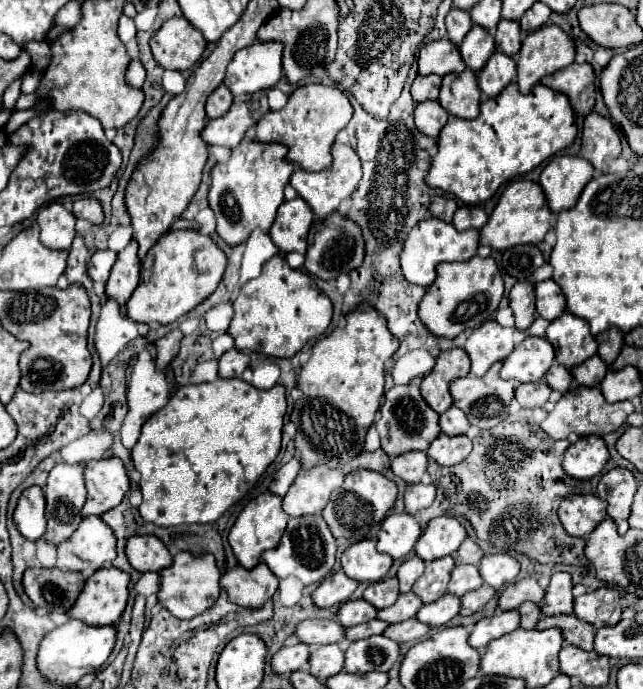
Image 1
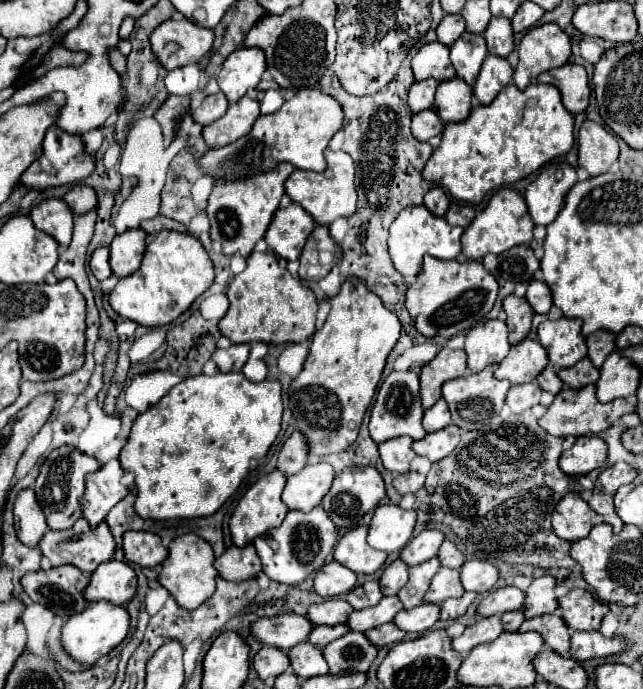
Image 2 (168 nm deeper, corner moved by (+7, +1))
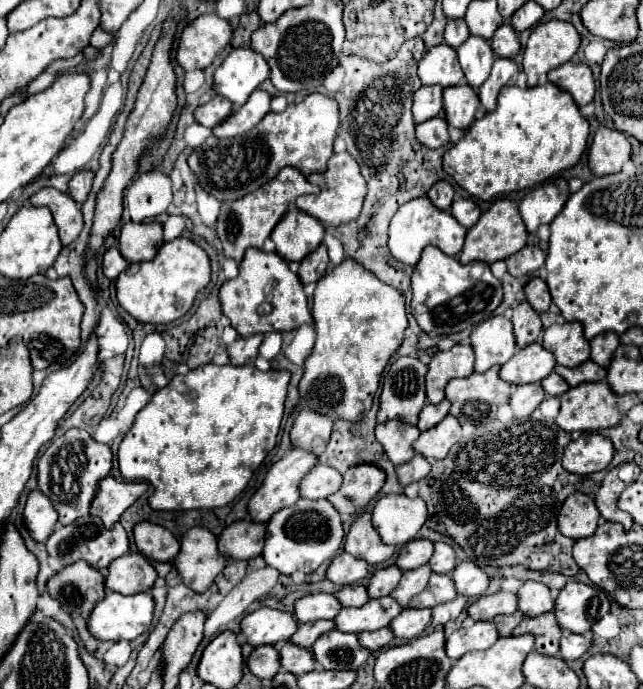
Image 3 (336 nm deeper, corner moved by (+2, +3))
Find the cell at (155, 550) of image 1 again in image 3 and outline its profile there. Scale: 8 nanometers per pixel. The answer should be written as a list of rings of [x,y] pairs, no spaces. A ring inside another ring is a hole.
[[[139,522],[133,528],[133,538],[135,538],[137,550],[145,554],[149,560],[169,562],[179,552],[177,538],[167,528],[153,522]]]

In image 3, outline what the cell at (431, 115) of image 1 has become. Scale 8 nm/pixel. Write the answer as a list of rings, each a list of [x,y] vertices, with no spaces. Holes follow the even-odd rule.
[[[437,116],[435,120],[427,120],[427,122],[419,124],[417,126],[417,140],[431,150],[445,146],[449,142],[447,122],[441,116]]]

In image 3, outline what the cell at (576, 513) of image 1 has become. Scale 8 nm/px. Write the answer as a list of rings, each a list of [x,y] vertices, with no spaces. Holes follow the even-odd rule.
[[[575,492],[561,506],[559,530],[563,536],[573,538],[573,540],[593,536],[593,532],[597,530],[599,516],[601,514],[595,502],[587,494]]]

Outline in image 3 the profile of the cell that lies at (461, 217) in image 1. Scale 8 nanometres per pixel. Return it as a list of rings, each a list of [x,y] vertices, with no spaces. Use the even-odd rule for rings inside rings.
[[[459,198],[451,204],[451,214],[459,220],[459,224],[463,224],[465,228],[471,228],[479,220],[481,208],[469,198]]]

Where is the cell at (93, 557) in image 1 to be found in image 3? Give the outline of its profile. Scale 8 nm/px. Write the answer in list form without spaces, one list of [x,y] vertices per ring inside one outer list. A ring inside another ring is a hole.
[[[85,516],[81,520],[75,520],[69,526],[57,526],[57,530],[47,540],[47,552],[53,558],[59,558],[63,566],[69,566],[77,560],[85,560],[97,570],[105,570],[115,558],[129,552],[129,538],[125,528],[117,522],[113,528],[105,528],[101,524],[101,518],[97,516]]]

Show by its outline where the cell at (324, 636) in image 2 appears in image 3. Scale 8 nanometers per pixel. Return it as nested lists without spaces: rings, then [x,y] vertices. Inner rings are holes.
[[[315,620],[315,622],[309,622],[309,624],[299,624],[297,632],[289,638],[289,642],[303,646],[303,648],[309,648],[323,632],[327,632],[331,628],[335,628],[333,620]]]

